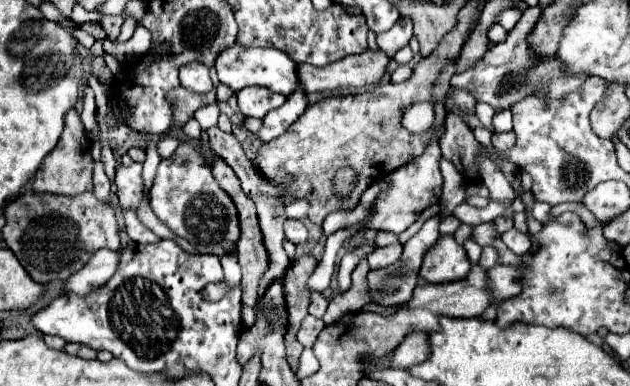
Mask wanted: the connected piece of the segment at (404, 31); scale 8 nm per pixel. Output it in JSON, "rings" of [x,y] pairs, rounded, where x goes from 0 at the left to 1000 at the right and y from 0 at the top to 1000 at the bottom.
{"rings":[[[635,49],[619,80],[613,85],[603,85],[597,96],[597,111],[600,122],[616,142],[616,148],[625,148],[632,127],[644,122],[648,106],[654,96],[654,54],[651,49]]]}

